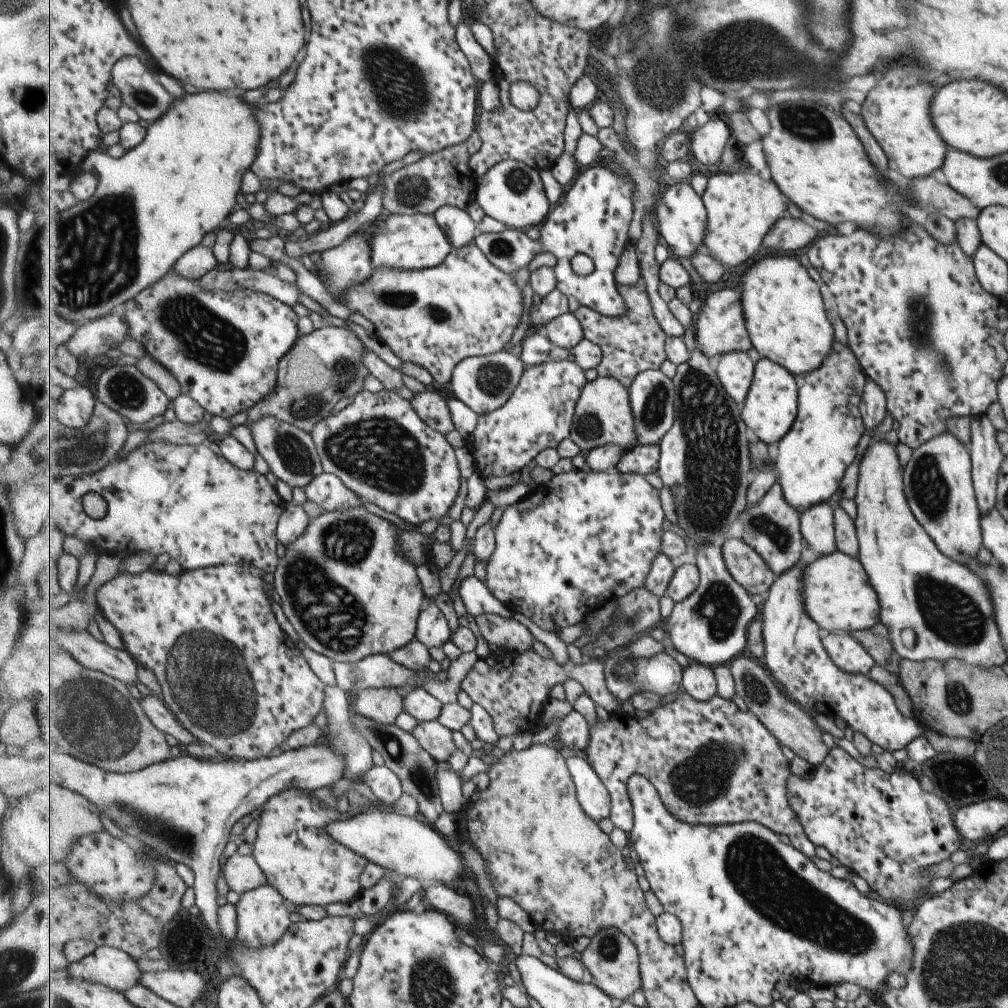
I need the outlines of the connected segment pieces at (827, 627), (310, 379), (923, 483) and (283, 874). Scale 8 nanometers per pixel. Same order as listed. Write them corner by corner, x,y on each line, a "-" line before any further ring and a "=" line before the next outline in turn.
835,550
823,555
807,564
803,570
803,582
805,582
805,608
807,616
818,625
822,634
827,633
853,633
871,628
879,621
879,604
875,598
875,592
871,590
869,578
862,568
857,557
847,556
846,553
=
324,323
320,329
301,336
279,364
278,386
275,392
250,409
246,424
250,425
265,416
275,416
311,434
321,420
331,416
339,400
354,400
357,394
364,391
365,378
371,373
363,362
363,352
365,344
347,327
339,328
=
943,432
920,444
902,468
903,494
911,514
935,547
949,560
965,566
982,546
979,513
972,488
970,455
953,434
=
288,789
267,800
262,808
252,856
265,872
268,884
274,885
295,907
353,902
361,894
361,874
365,872
368,860
337,840
331,840
327,824
347,820
367,810
341,812
319,798
311,798
309,791

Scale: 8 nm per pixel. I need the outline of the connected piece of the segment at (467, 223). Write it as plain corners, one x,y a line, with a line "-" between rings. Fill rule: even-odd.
443,206
434,216
454,242
455,249
472,244
479,234
473,218
463,208

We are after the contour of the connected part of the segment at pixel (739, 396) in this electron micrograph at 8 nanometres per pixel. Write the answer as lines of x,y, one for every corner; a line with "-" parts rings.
729,352
721,356
716,369
727,393
743,406
754,383
756,364
746,352

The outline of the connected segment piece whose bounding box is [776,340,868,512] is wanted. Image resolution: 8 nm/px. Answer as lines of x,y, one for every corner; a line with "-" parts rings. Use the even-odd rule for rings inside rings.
835,340
834,350
821,368
807,372
799,390
799,413
791,431
778,443
776,472
783,496
791,508
799,512
807,510
807,504
817,500
830,500
837,493
839,480
845,468
853,462
857,442
863,434
862,418
849,412
857,412
867,379
859,370
857,358
848,346

